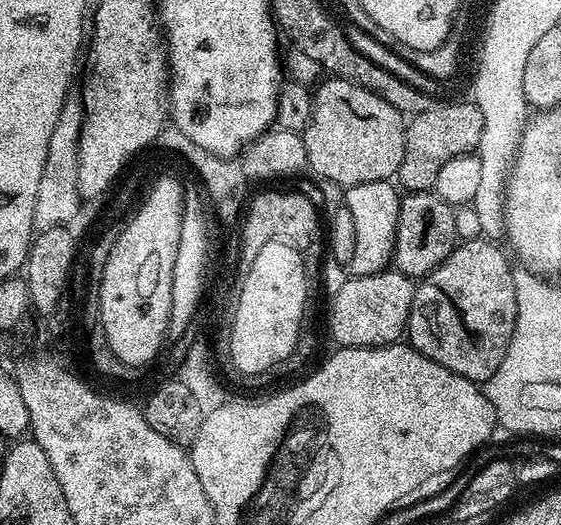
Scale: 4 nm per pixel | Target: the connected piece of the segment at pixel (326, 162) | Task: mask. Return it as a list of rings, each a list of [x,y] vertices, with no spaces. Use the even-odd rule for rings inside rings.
[[[329,76],[315,86],[312,114],[302,136],[315,176],[320,179],[325,177],[339,187],[347,187],[386,181],[399,174],[405,128],[404,114],[390,107],[386,99],[366,91],[366,87]]]

